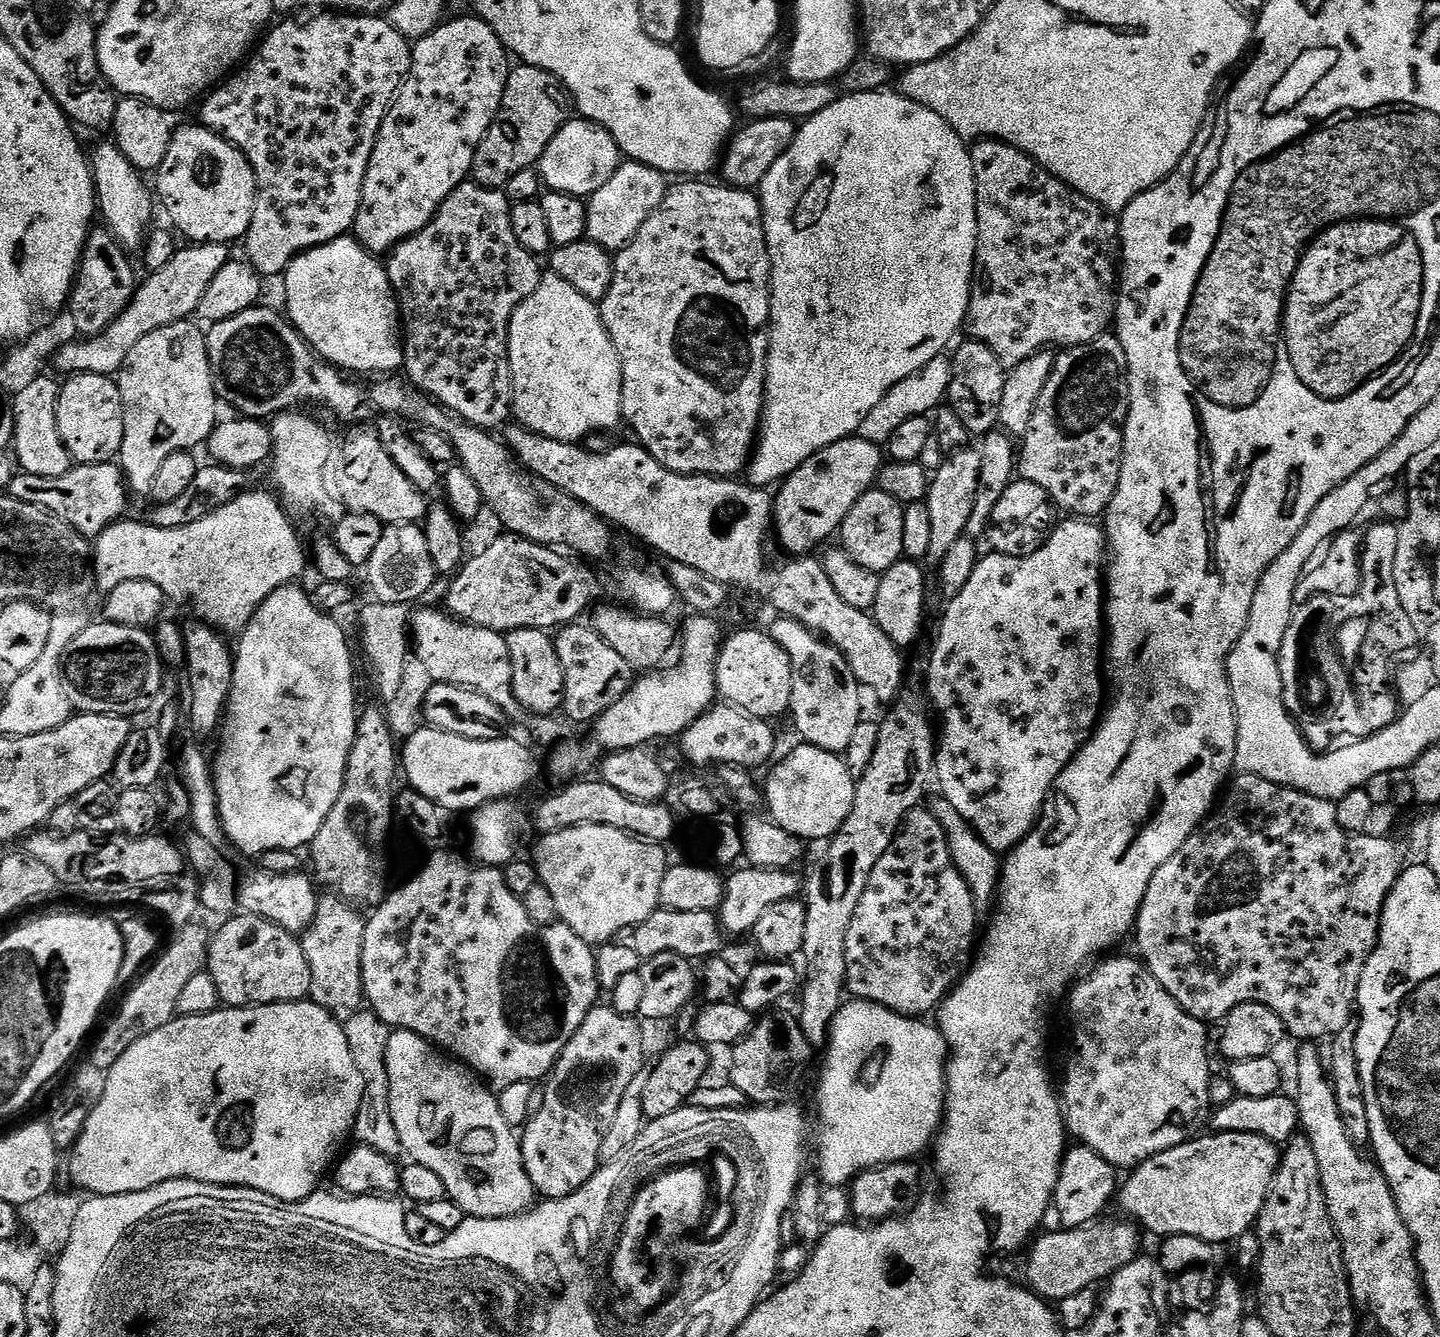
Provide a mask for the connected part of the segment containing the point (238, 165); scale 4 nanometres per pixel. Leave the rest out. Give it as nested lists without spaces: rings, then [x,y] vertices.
[[[177,127],[170,150],[155,173],[158,204],[168,211],[167,223],[192,244],[227,244],[243,241],[250,230],[256,205],[256,175],[244,153],[206,127]]]

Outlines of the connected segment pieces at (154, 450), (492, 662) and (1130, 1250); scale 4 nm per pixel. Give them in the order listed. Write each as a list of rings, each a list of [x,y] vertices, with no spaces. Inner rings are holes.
[[[179,320],[146,334],[118,373],[124,403],[124,433],[118,463],[133,493],[152,495],[152,483],[162,462],[175,452],[196,450],[218,423],[216,383],[212,377],[208,338],[199,323]]]
[[[424,608],[410,620],[410,640],[414,645],[414,656],[415,659],[416,656],[420,659],[421,666],[428,671],[429,681],[471,688],[490,698],[490,702],[494,702],[494,706],[498,706],[505,717],[521,715],[520,703],[518,698],[514,698],[512,689],[507,639],[499,632],[489,628],[475,628],[437,608]]]
[[[1104,1223],[1087,1228],[1045,1231],[1037,1235],[1027,1249],[1028,1261],[1024,1264],[1023,1279],[1027,1287],[1049,1302],[1059,1302],[1087,1288],[1096,1288],[1099,1280],[1107,1281],[1115,1272],[1141,1255],[1142,1232],[1135,1223]]]

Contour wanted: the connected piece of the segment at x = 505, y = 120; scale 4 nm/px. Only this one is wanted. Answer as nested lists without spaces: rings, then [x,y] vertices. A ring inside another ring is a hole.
[[[529,64],[513,67],[508,73],[502,106],[474,154],[471,179],[484,188],[507,189],[510,178],[539,165],[546,146],[570,119],[570,97],[554,75]]]

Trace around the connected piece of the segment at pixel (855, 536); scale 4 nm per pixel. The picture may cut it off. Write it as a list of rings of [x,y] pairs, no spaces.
[[[870,490],[846,514],[844,524],[839,530],[838,540],[845,552],[866,570],[877,574],[890,570],[904,556],[902,546],[902,518],[904,508],[890,494]]]

